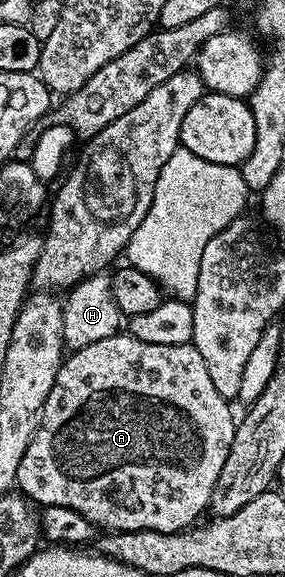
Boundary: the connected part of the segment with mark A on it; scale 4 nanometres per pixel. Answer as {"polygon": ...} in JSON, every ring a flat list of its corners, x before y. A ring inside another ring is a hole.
{"polygon":[[127,332,117,333,111,338,105,338,100,342,89,343,86,347,72,351,64,359,59,374,55,378,55,386,51,386,51,394,47,394,47,402,41,411,39,426,31,438,31,446,27,446,27,454,23,454,23,462,19,462,16,487,20,489,24,495,28,496,34,504,38,506,67,506,71,510,75,510,75,514,83,514,83,518,87,518,87,522,97,525,98,529,104,530,106,533,130,532,131,530,184,532,186,528,196,525,198,521,202,519,201,511,204,513,206,509,208,509,209,503,211,502,211,494,215,490,215,482,219,482,219,473,223,471,223,462,227,462,227,450,231,450,231,442,235,438,235,430,237,429,235,416,233,420,233,412,229,409,229,406,231,406,230,401,225,399,223,394,219,394,219,391,215,390,215,385,211,382,211,375,207,372,207,365,194,344,179,343,177,346,152,345,151,342,140,342,140,340,134,336,130,336]]}

